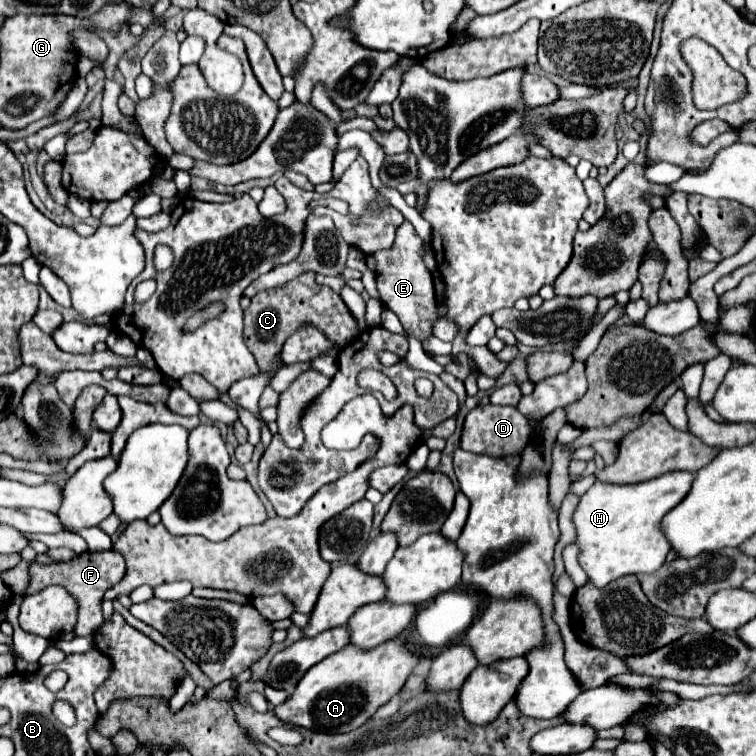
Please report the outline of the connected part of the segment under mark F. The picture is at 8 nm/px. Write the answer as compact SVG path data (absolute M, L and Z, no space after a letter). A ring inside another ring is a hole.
M116 549L100 551L100 553L86 551L82 555L76 555L68 563L40 565L38 561L32 561L28 573L30 573L30 585L24 591L24 595L40 593L48 585L62 585L62 587L66 587L78 599L78 617L74 632L77 636L90 635L92 637L96 633L96 627L100 627L104 621L102 619L102 607L100 607L102 605L102 595L124 577L126 561L124 561L124 557Z

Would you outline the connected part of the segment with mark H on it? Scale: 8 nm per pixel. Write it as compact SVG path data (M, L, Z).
M672 471L672 473L664 473L656 479L650 479L644 483L634 483L634 485L610 485L610 483L596 481L580 497L580 501L572 513L572 523L576 527L574 543L580 549L580 555L578 555L580 567L586 571L592 585L604 587L620 577L638 575L638 573L654 573L656 569L662 567L670 545L668 545L666 537L660 533L660 521L672 507L676 507L686 497L692 481L694 481L692 471Z

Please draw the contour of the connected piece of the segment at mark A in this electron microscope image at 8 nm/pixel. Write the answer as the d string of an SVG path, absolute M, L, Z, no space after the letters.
M392 639L376 649L362 651L354 645L346 645L340 653L326 657L300 679L294 693L278 707L274 715L290 725L304 727L310 731L324 733L348 733L364 725L380 705L394 697L404 681L408 679L412 667L420 661L420 655L408 651L402 639Z

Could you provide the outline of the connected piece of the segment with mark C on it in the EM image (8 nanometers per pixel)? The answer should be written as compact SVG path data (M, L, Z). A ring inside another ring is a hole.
M302 273L300 277L296 277L294 281L288 281L282 287L276 287L274 291L262 291L258 295L252 297L250 307L244 311L244 343L248 347L248 351L254 353L254 359L258 363L258 367L262 371L270 371L272 369L272 359L280 353L284 341L302 325L302 323L310 323L314 327L318 327L320 331L324 331L334 343L338 345L350 345L354 341L354 337L358 337L358 329L356 329L356 321L350 315L350 311L346 309L344 301L340 299L340 295L336 291L332 291L326 285L316 283L316 273Z

